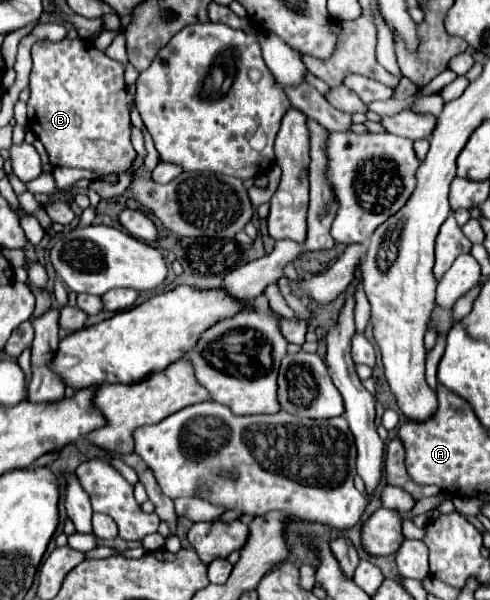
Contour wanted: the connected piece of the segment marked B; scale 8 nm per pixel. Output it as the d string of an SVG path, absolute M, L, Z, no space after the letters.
M62 39L62 41L38 41L32 47L32 73L30 73L30 99L28 99L28 125L42 141L50 165L54 167L78 167L96 171L102 175L124 173L132 167L136 151L130 143L130 105L132 95L126 91L124 65L98 51L92 41Z

